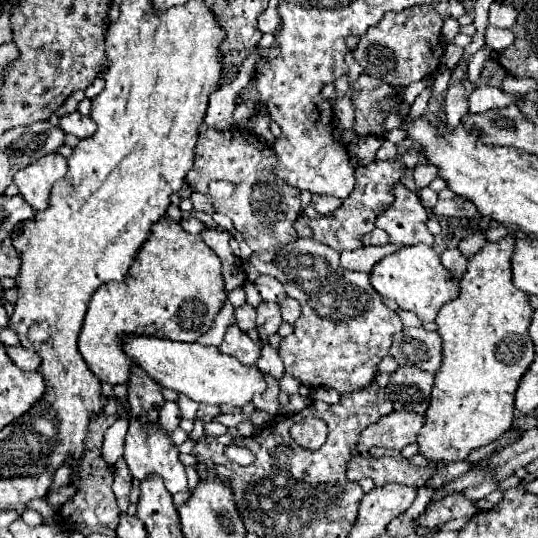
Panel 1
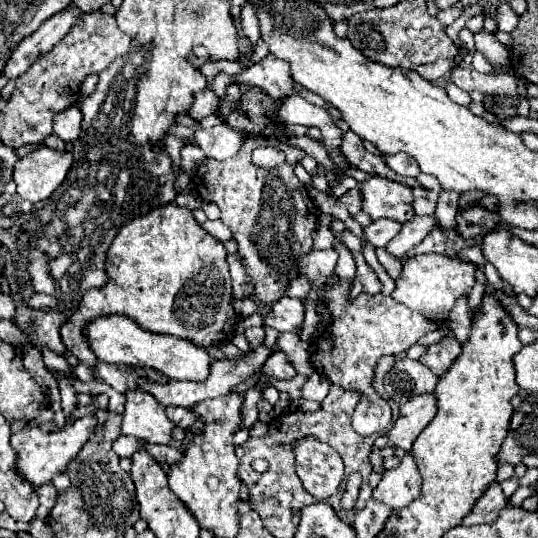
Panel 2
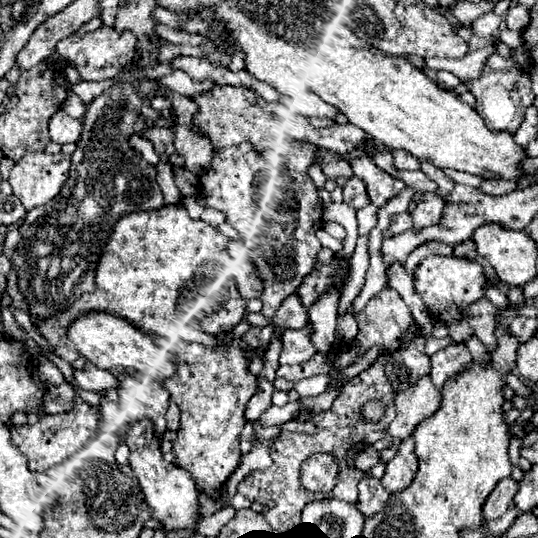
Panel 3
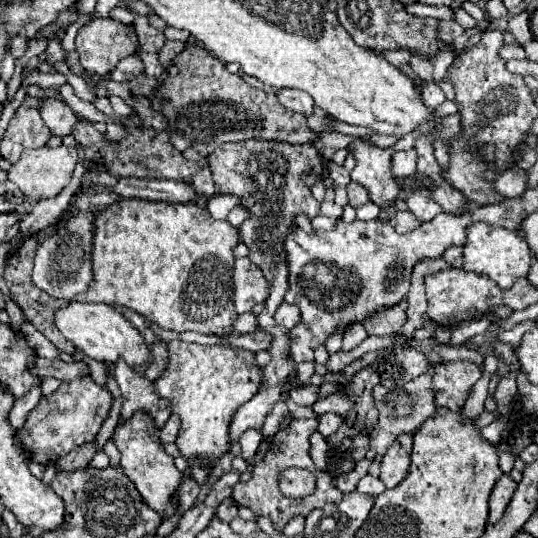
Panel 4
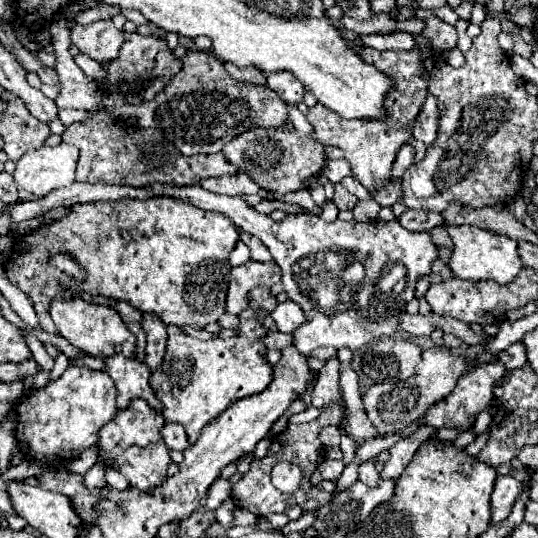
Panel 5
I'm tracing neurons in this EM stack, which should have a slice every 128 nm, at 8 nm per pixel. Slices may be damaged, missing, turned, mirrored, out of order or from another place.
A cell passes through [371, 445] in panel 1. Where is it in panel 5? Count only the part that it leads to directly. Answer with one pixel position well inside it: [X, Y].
[391, 408]

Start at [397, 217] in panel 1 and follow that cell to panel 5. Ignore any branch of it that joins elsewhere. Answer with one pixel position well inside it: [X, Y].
[371, 148]

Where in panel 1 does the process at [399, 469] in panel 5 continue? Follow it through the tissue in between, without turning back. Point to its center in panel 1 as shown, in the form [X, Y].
[385, 504]

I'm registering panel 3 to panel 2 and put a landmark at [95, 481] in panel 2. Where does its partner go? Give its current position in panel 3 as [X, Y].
[97, 476]

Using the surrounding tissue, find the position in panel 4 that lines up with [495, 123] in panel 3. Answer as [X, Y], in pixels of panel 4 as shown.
[492, 128]

